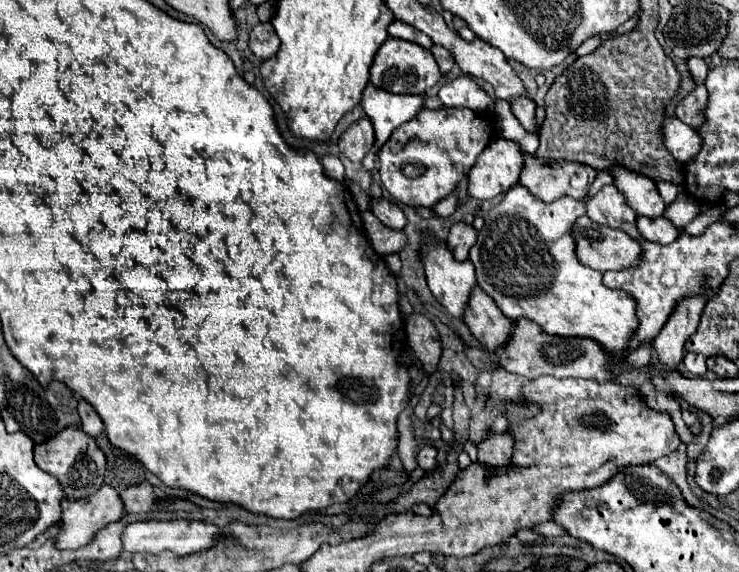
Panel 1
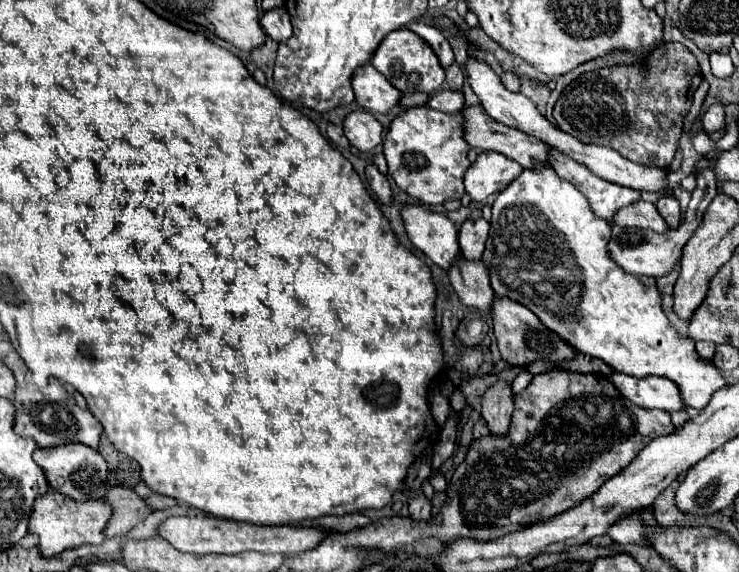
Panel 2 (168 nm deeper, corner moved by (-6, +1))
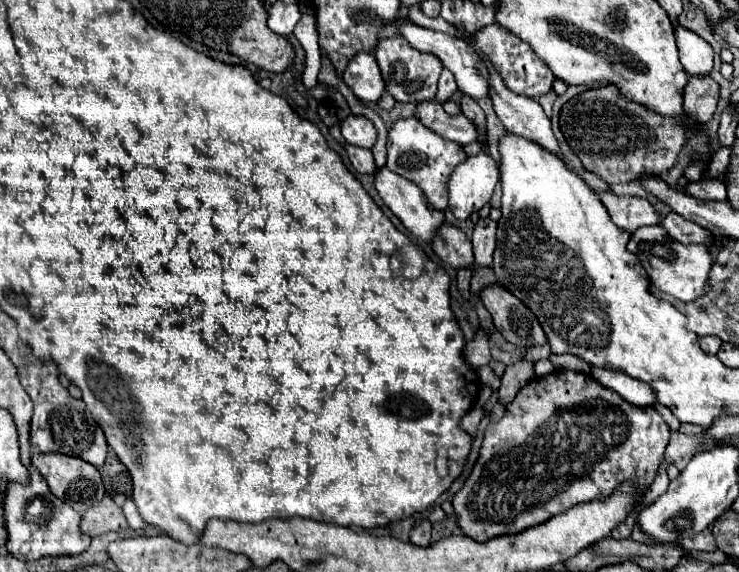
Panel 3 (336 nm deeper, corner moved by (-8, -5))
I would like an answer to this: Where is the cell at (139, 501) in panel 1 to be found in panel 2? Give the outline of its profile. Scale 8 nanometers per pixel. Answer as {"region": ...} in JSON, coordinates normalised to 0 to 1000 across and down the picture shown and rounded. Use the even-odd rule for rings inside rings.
{"region":[[[153,851],[139,865],[139,876],[147,879],[153,890],[153,900],[147,914],[139,925],[142,939],[169,935],[175,925],[180,925],[188,911],[194,911],[202,900],[199,879],[185,869],[177,855],[169,851]]]}

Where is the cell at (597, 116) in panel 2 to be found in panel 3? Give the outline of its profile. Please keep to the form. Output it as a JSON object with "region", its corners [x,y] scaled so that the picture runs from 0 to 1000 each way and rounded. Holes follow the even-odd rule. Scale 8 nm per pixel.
{"region":[[[832,149],[794,156],[759,187],[759,229],[786,278],[789,292],[816,309],[824,323],[859,316],[870,306],[903,302],[930,247],[924,205],[897,205],[870,184],[840,170]]]}

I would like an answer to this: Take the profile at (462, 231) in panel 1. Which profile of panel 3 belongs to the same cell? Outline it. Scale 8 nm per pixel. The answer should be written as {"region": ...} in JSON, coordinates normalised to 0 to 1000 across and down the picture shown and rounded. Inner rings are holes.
{"region":[[[648,383],[643,400],[640,400],[640,442],[643,442],[643,456],[654,467],[664,467],[664,446],[670,435],[670,400],[673,390],[659,383]]]}

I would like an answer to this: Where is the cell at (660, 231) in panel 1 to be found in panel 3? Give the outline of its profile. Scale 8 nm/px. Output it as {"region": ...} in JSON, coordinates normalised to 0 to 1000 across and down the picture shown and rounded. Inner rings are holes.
{"region":[[[816,337],[813,351],[821,362],[827,386],[835,397],[848,400],[851,407],[862,404],[870,393],[889,393],[894,386],[886,362],[870,344],[840,344],[832,337]]]}

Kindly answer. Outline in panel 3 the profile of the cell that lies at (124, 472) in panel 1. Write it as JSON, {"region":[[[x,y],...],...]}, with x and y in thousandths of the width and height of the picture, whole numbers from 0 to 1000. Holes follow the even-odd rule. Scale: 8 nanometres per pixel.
{"region":[[[153,785],[145,788],[145,806],[142,813],[134,820],[137,823],[137,834],[139,834],[139,844],[142,844],[142,855],[156,865],[169,865],[169,869],[177,869],[177,858],[180,858],[180,841],[175,834],[175,823],[169,820],[169,813],[161,806],[161,799],[153,792]]]}

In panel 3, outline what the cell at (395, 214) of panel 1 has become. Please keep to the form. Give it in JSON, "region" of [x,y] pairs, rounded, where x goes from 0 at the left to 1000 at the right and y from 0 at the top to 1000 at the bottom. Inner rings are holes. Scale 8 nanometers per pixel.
{"region":[[[467,253],[467,260],[470,260],[470,267],[472,267],[475,288],[478,288],[486,302],[491,302],[491,306],[507,306],[507,302],[510,302],[505,271],[502,271],[499,260],[478,257],[478,253]]]}

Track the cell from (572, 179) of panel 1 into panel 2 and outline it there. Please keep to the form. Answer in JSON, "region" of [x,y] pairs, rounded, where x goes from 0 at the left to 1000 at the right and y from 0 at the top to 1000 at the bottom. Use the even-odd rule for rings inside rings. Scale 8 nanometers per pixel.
{"region":[[[637,184],[637,187],[627,187],[624,194],[627,201],[627,240],[637,257],[648,257],[654,264],[673,264],[686,271],[689,278],[700,281],[708,292],[719,292],[721,278],[732,278],[732,281],[743,281],[740,278],[740,253],[735,247],[729,247],[721,236],[713,236],[697,222],[686,222],[675,212],[670,212],[651,184]]]}

